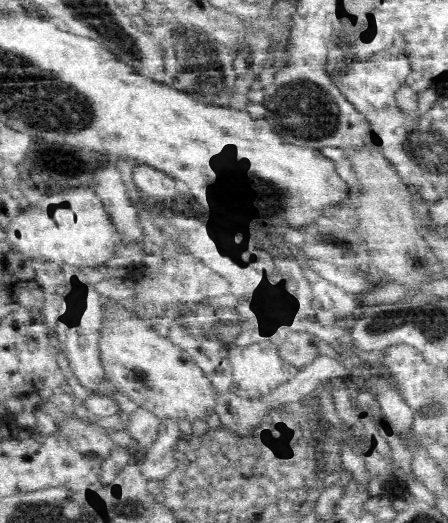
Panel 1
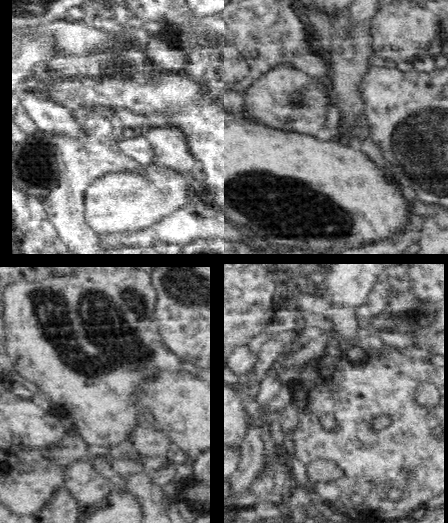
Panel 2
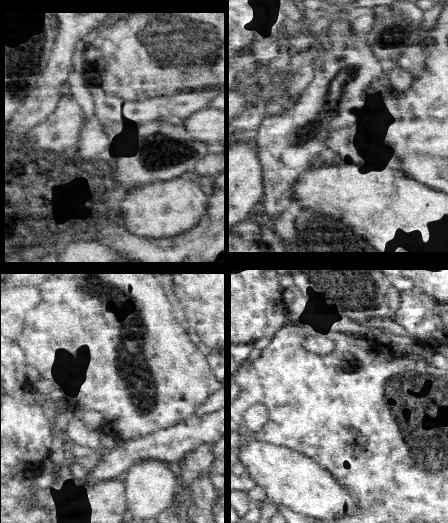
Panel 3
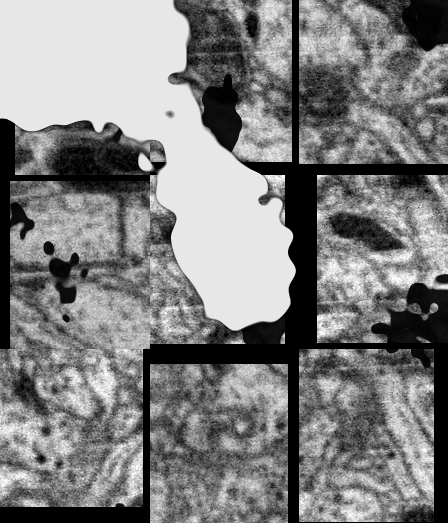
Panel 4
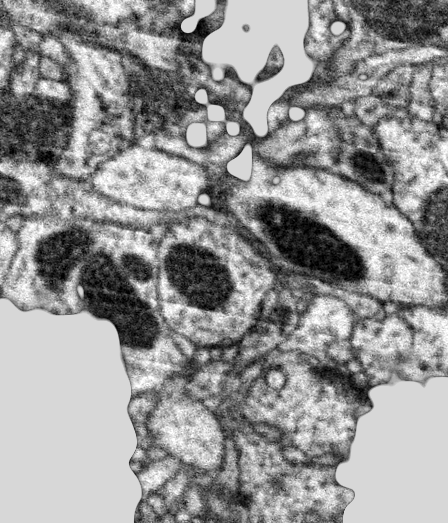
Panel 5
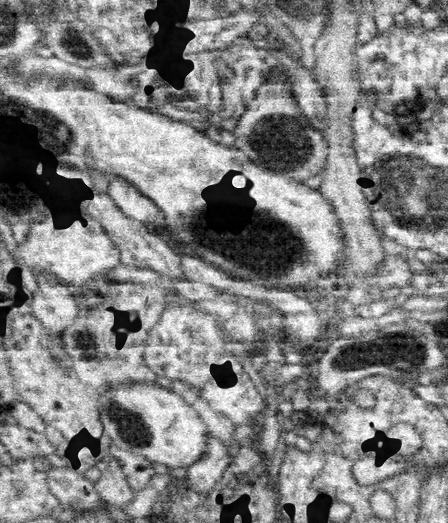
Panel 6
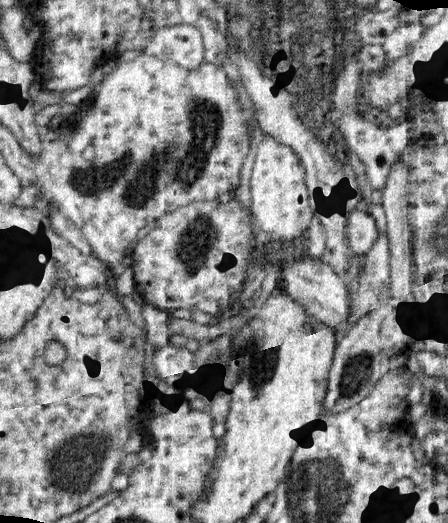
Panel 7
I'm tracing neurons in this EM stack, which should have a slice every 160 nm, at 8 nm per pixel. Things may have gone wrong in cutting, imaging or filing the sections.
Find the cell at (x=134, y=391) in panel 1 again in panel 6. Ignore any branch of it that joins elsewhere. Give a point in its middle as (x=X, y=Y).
(x=143, y=418)

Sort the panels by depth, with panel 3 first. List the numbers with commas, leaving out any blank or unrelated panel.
3, 7, 5, 2, 6, 1, 4

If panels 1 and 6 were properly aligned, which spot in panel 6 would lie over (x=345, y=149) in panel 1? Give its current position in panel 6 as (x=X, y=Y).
(x=323, y=183)

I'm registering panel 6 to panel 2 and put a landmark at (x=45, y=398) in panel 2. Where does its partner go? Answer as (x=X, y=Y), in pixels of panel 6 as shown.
(x=32, y=420)

